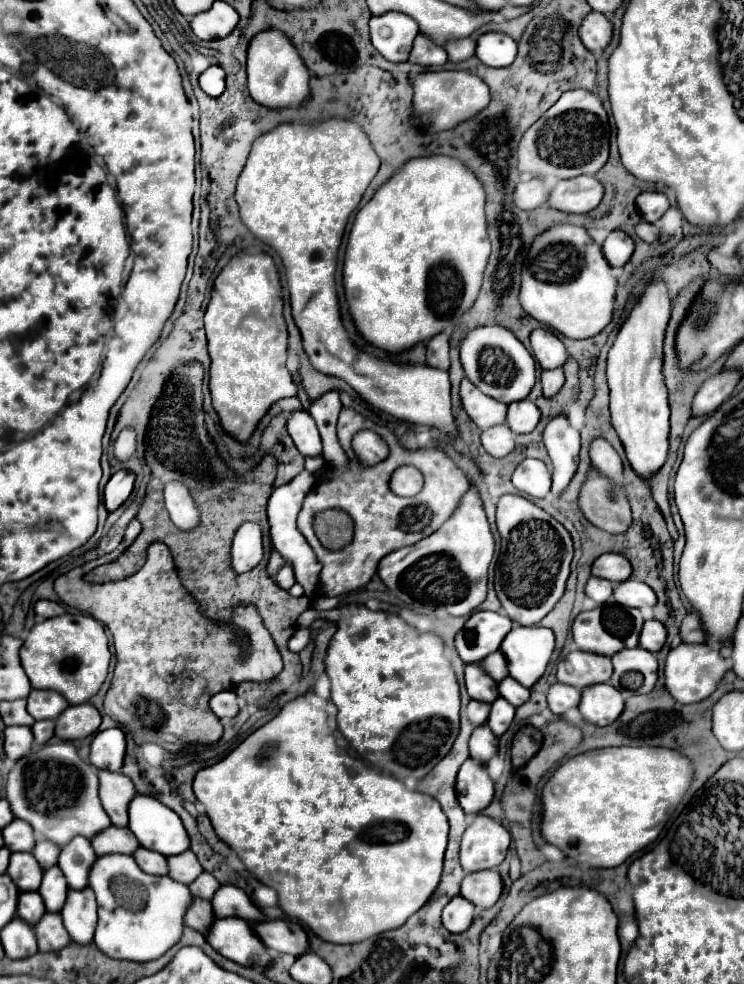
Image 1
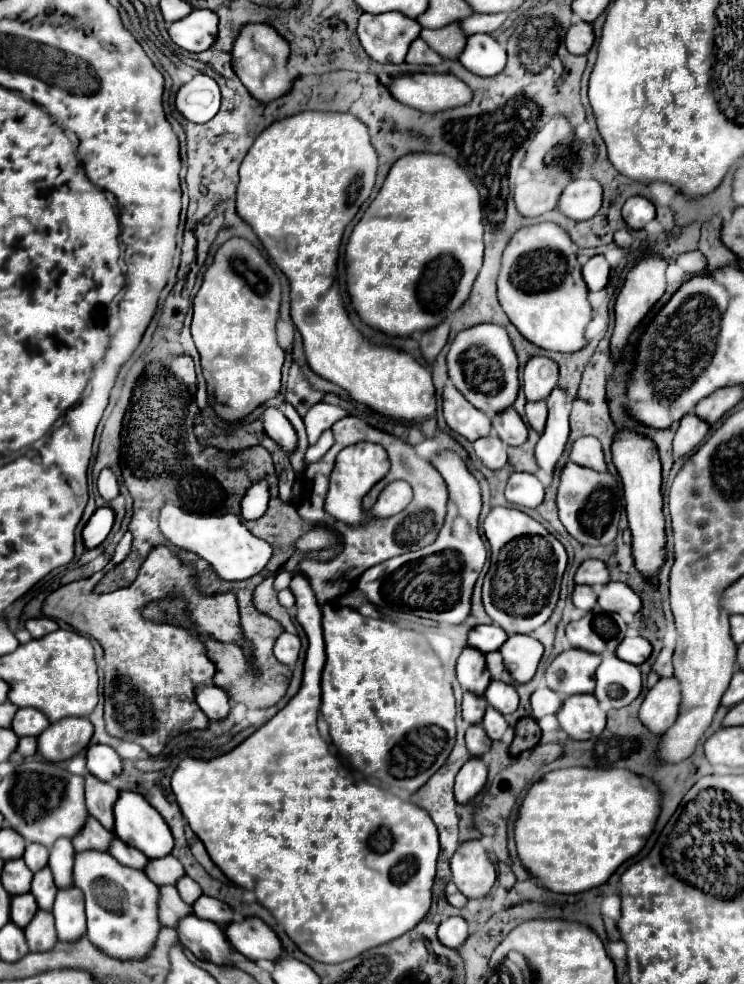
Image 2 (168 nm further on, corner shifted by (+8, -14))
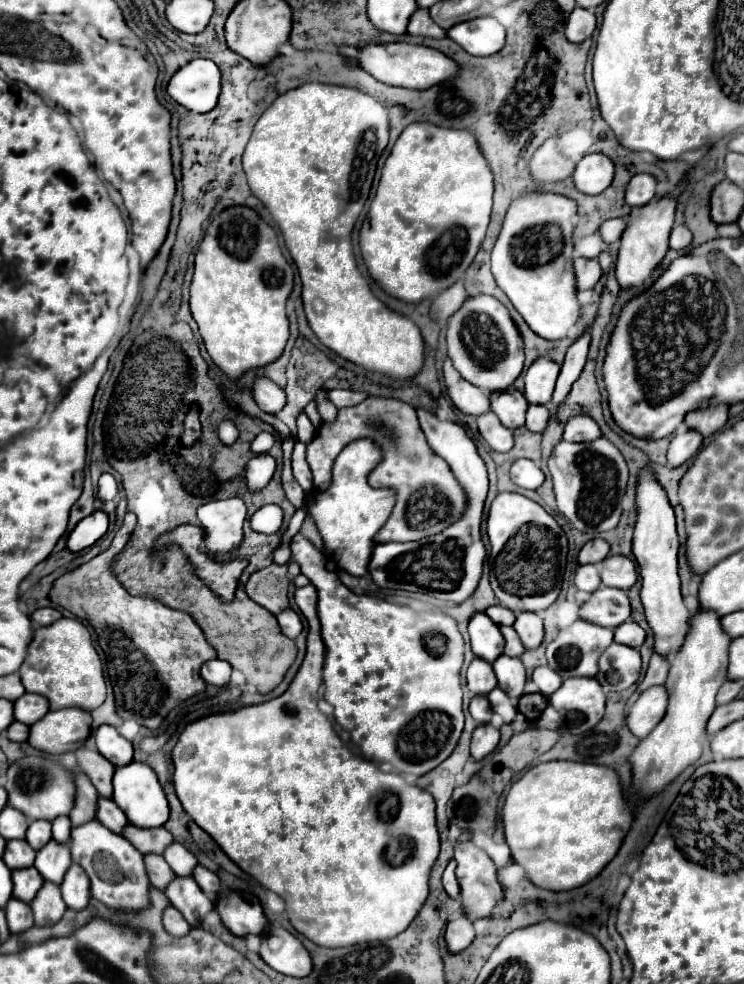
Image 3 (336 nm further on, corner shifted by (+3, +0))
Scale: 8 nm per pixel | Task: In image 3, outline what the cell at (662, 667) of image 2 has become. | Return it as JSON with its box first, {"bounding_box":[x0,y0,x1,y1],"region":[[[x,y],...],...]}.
{"bounding_box":[639,654,669,690],"region":[[[653,654],[651,662],[649,662],[649,668],[647,668],[647,674],[645,674],[643,682],[639,684],[639,690],[647,690],[655,684],[663,684],[667,680],[667,674],[669,674],[669,660]]]}

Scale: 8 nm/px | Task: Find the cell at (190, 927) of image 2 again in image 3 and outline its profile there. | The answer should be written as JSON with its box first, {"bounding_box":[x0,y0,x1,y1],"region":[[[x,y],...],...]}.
{"bounding_box":[165,876,215,928],"region":[[[177,876],[165,890],[169,902],[181,910],[185,920],[191,928],[201,928],[205,916],[215,908],[215,904],[197,888],[197,882],[193,878],[181,878]]]}

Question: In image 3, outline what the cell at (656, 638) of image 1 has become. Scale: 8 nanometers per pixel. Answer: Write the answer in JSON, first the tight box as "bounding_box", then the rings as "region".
{"bounding_box":[615,622,645,648],"region":[[[623,622],[615,628],[615,642],[625,644],[631,648],[639,648],[645,642],[645,630],[635,622]]]}

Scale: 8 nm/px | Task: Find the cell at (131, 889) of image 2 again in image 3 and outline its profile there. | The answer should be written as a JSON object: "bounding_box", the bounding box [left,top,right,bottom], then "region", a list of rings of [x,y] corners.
{"bounding_box":[71,820,149,912],"region":[[[99,820],[81,824],[71,830],[71,856],[91,880],[91,896],[111,910],[139,912],[149,906],[149,878],[145,872],[143,854],[133,848],[123,836],[109,832]]]}

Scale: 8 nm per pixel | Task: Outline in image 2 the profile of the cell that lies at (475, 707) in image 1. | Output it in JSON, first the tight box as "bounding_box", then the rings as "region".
{"bounding_box":[462,692,488,724],"region":[[[464,692],[464,700],[462,700],[462,716],[468,724],[480,724],[484,718],[488,702],[472,692]]]}

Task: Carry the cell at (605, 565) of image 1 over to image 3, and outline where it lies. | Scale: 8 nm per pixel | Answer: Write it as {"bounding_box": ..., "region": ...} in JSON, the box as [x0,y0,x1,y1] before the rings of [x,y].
{"bounding_box":[579,538,609,564],"region":[[[601,538],[589,540],[579,552],[579,564],[597,564],[609,556],[609,544]]]}

